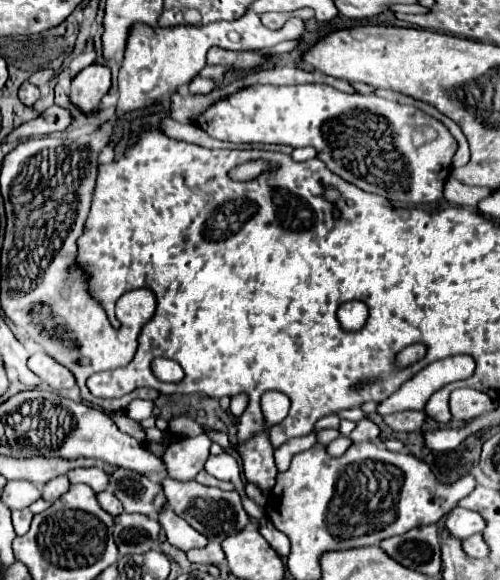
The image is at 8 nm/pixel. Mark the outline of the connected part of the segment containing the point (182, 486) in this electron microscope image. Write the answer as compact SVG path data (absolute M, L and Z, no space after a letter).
M166 477L162 481L162 489L166 495L168 507L172 507L172 511L176 511L180 517L184 517L208 541L212 541L212 537L214 537L218 543L222 543L228 535L234 535L250 525L250 517L244 511L242 503L240 503L240 495L236 491L220 491L216 487L204 487L196 481L182 483L182 481L174 481L170 477Z

